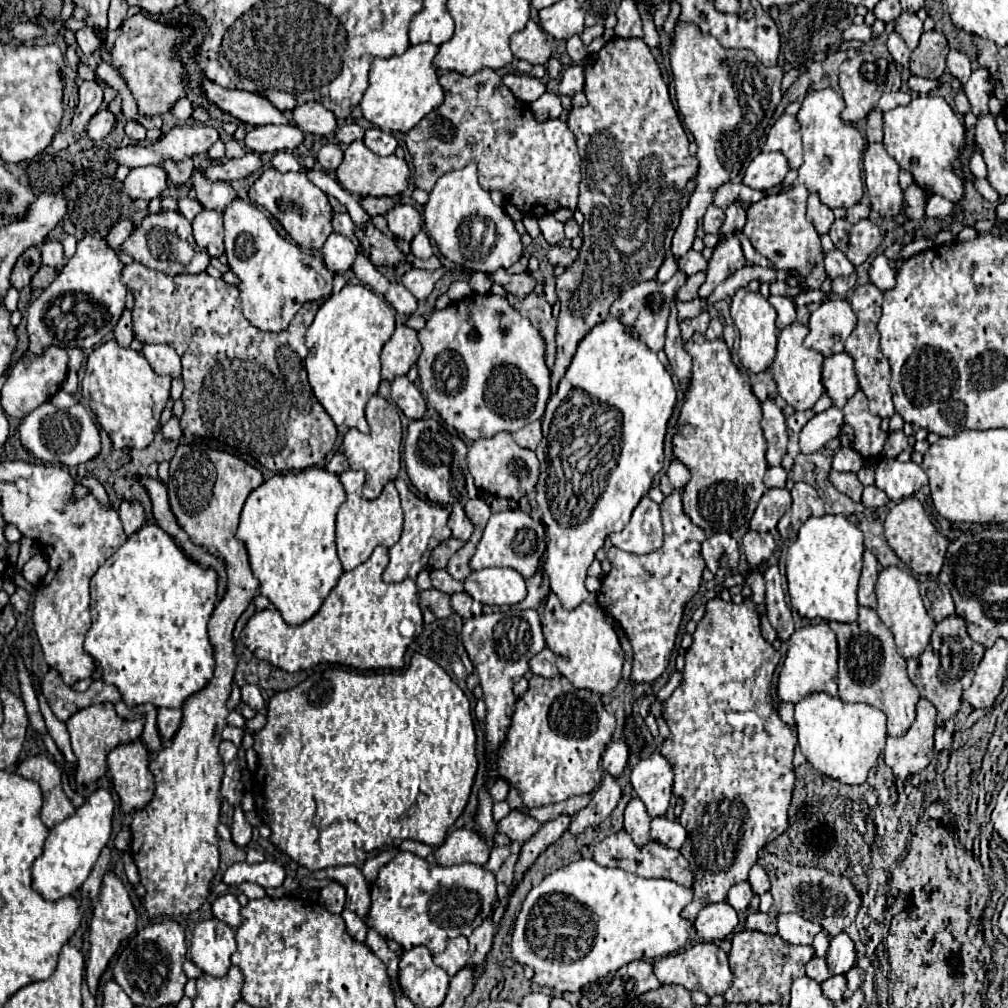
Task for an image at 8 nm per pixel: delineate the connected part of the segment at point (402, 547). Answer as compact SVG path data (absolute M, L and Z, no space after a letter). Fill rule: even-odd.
M396 478L394 480L394 486L400 494L400 500L402 500L402 510L404 510L404 530L402 530L402 536L400 540L388 550L390 554L390 562L388 566L384 568L382 572L382 580L384 582L402 582L406 578L412 578L416 580L418 572L426 568L428 564L428 558L430 558L430 552L434 550L434 546L438 546L438 542L444 542L446 538L450 538L450 528L448 528L448 516L450 512L444 508L444 506L438 506L438 504L430 504L422 498L418 498L416 494L410 492L410 488L406 486L404 480Z

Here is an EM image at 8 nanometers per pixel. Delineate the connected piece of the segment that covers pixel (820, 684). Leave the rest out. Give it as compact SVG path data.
M826 622L804 626L796 630L788 640L788 654L778 674L778 686L776 686L778 698L780 702L798 704L804 696L814 692L826 692L830 696L836 696L838 692L836 674L838 674L838 644L834 632Z

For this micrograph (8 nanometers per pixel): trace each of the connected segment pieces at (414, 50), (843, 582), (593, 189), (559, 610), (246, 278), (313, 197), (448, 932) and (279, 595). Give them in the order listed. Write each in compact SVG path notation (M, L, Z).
M418 44L410 46L400 56L374 58L370 68L370 86L360 102L364 118L388 132L408 132L430 110L440 106L444 102L444 92L438 84L436 68L432 66L436 52L438 48L434 44Z
M810 516L788 548L786 578L792 608L802 618L854 622L858 618L856 588L862 572L862 532L842 516Z
M612 38L600 52L590 54L584 60L584 74L586 74L586 84L584 84L584 94L588 98L588 104L584 108L574 108L568 114L568 126L576 136L578 142L578 152L582 156L582 182L580 182L580 198L578 198L578 210L584 214L584 224L582 224L582 248L580 248L580 258L566 268L566 272L562 276L558 276L556 280L556 290L558 290L558 298L562 304L560 316L558 316L558 334L556 334L556 360L552 366L552 394L558 388L558 382L562 380L562 376L566 374L566 368L572 362L574 350L578 346L578 342L592 330L592 326L596 326L598 322L604 322L610 316L610 306L612 302L624 292L630 290L632 286L640 284L640 282L648 282L656 276L658 268L662 266L666 254L670 252L670 238L674 236L674 226L678 226L678 214L682 212L682 206L686 206L686 182L690 178L694 178L694 174L698 172L698 160L696 156L690 156L688 152L688 138L684 132L684 126L678 118L676 108L672 106L670 94L668 94L668 84L662 78L660 66L656 62L656 58L652 56L650 48L644 44L644 40L640 38Z
M548 594L542 612L542 632L546 646L558 660L560 674L566 676L574 688L584 688L604 696L618 686L624 664L624 650L620 646L618 634L614 632L612 624L606 622L606 616L600 608L584 602L576 610L564 610L558 598Z
M234 198L224 210L224 244L230 270L240 278L242 310L250 324L266 332L286 330L304 302L324 302L332 294L332 272L318 252L302 252L282 238L262 210Z
M266 168L248 190L248 196L254 204L260 204L262 208L266 208L300 248L320 250L326 238L334 232L332 230L334 210L328 202L328 196L318 186L314 186L302 172L282 174L274 168Z
M398 852L394 860L380 868L378 878L370 886L372 904L364 918L366 928L374 928L382 938L398 942L404 950L412 950L416 946L426 946L432 954L440 954L446 950L446 944L456 936L470 936L476 926L480 926L496 900L496 878L494 874L482 870L476 864L456 864L444 868L440 864L428 864L424 858L418 858L410 852Z
M306 468L288 474L276 474L264 480L256 490L250 492L244 504L236 540L246 546L252 572L260 580L260 594L278 608L284 622L290 626L300 626L310 620L320 610L322 602L328 598L330 590L336 586L338 578L344 572L334 542L336 514L344 500L346 492L342 490L336 474L330 474L324 468Z

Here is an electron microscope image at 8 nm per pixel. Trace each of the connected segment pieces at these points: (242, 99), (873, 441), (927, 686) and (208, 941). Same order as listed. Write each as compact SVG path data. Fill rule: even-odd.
M204 80L204 90L208 100L218 104L224 112L230 112L238 120L250 126L266 126L266 124L288 124L284 112L280 112L268 98L246 92L246 90L228 90L218 86L212 80Z
M858 390L846 402L842 412L844 412L844 422L856 430L852 448L856 452L860 452L864 458L878 460L888 434L884 430L880 430L880 418L870 414L868 402L866 402L866 396L862 394L862 390Z
M950 616L950 618L936 624L936 628L932 632L930 646L932 646L932 654L936 654L940 658L938 664L934 664L936 666L936 670L932 670L934 676L932 678L912 678L912 682L918 686L920 696L934 704L934 708L938 710L936 724L942 726L948 718L952 718L958 712L962 692L964 692L964 688L970 686L974 670L984 656L984 646L978 646L978 642L974 642L968 636L966 624L958 616Z
M218 918L202 920L192 932L190 960L210 976L224 976L230 970L234 950L234 930Z

